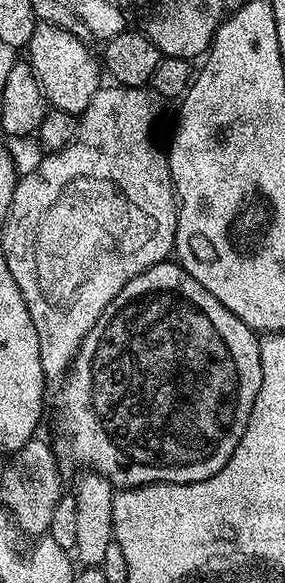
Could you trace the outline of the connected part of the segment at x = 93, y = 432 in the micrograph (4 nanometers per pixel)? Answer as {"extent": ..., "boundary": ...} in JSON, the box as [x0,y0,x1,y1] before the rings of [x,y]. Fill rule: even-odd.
{"extent":[60,261,262,488],"boundary":[[[176,261],[155,263],[150,269],[138,273],[127,283],[106,305],[106,309],[98,317],[98,321],[84,335],[78,353],[72,359],[72,366],[64,376],[60,387],[60,429],[64,435],[64,443],[74,454],[86,459],[120,459],[121,488],[144,487],[148,483],[197,483],[206,481],[206,477],[214,477],[218,469],[230,461],[234,449],[238,449],[238,441],[242,441],[242,433],[246,433],[246,425],[250,421],[250,413],[254,409],[254,401],[258,397],[258,389],[262,389],[262,361],[260,360],[260,339],[257,332],[249,327],[214,293],[206,293],[190,273]]]}

